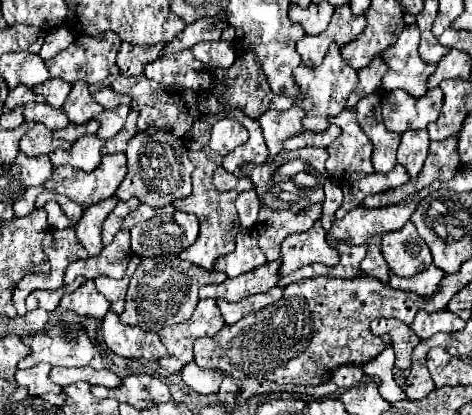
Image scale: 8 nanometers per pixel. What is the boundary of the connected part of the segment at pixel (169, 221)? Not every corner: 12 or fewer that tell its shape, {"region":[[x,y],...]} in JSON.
{"region":[[188,212],[160,214],[132,232],[136,256],[178,256],[198,236]]}

